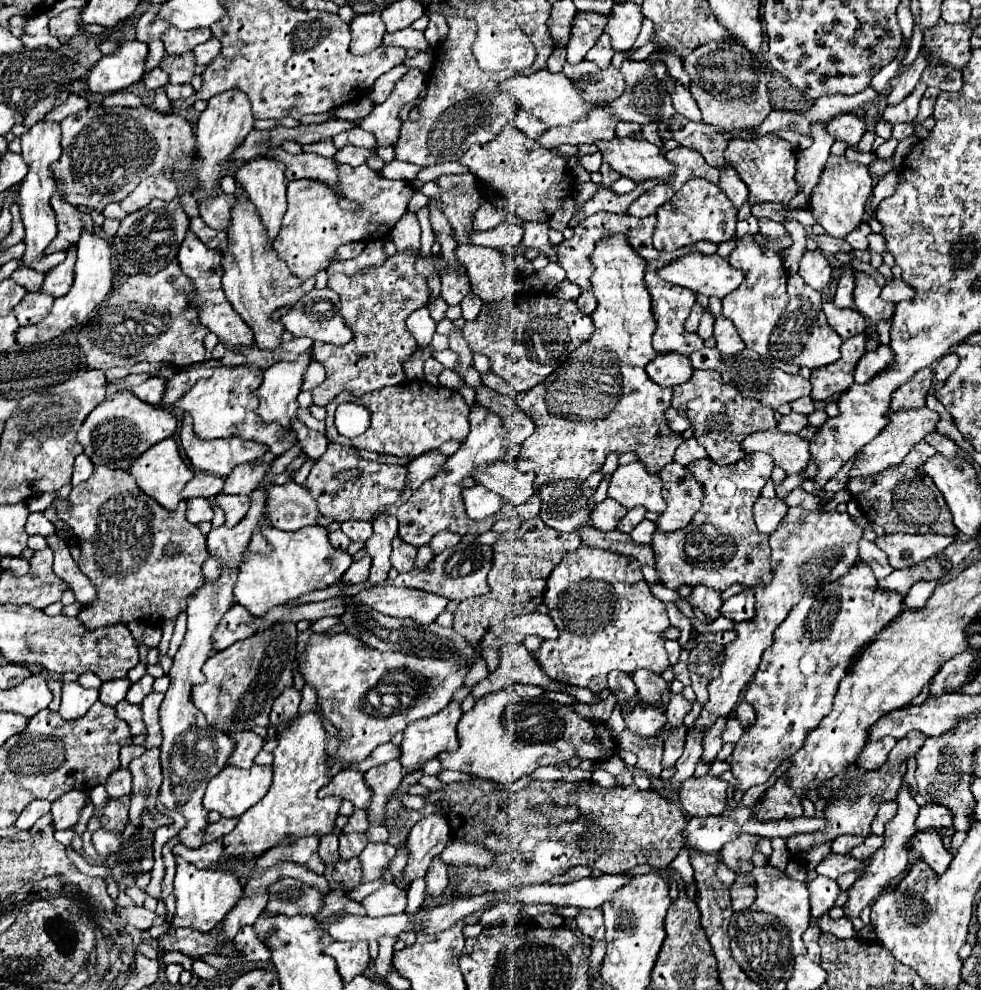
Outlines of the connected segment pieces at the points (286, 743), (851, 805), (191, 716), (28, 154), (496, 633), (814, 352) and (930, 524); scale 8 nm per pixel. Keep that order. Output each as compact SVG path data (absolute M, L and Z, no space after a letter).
M306 712L300 718L292 718L290 728L278 734L278 746L274 750L274 780L268 794L252 806L248 814L238 818L236 828L226 834L224 840L224 856L236 856L236 848L246 844L246 852L238 854L238 860L254 860L260 858L274 846L286 844L288 838L302 836L326 836L336 826L340 798L318 798L318 790L330 782L328 766L326 766L326 730L322 726L320 712Z
M908 734L906 738L898 740L898 744L892 748L886 764L880 770L860 770L856 764L848 766L848 770L844 774L836 774L836 778L824 782L822 786L818 786L818 796L826 798L826 810L824 810L824 818L826 818L826 828L818 830L818 832L810 832L810 834L798 834L798 836L790 836L786 838L786 848L790 852L792 858L802 856L806 850L810 850L812 846L830 842L842 834L852 834L852 836L870 836L870 822L876 816L876 810L880 806L880 802L884 800L894 800L896 798L896 790L902 784L902 776L906 770L906 758L914 756L916 750L924 744L924 734Z
M224 568L218 582L214 584L204 584L190 600L188 600L188 632L184 636L184 642L180 644L180 650L174 658L174 664L172 664L172 670L170 670L170 688L166 692L166 698L160 706L160 726L162 726L162 746L160 746L160 764L162 764L162 774L164 774L164 782L160 786L160 800L162 804L170 810L170 812L180 812L188 824L186 828L178 834L182 838L182 844L186 846L200 846L202 844L202 838L200 834L204 834L204 826L208 826L208 810L202 806L202 796L204 796L204 790L206 790L206 784L226 766L226 760L230 758L232 754L232 738L226 734L226 732L220 732L216 730L214 726L208 726L204 714L200 714L200 710L196 710L192 706L192 700L190 700L190 692L192 692L192 684L200 684L204 682L204 674L202 674L202 664L208 660L210 652L212 652L212 634L220 622L220 618L234 606L234 584L236 584L236 574L238 570L228 570Z
M42 120L36 126L32 126L26 134L20 136L22 140L22 156L24 162L28 164L28 174L20 184L20 212L22 212L22 222L26 228L26 252L24 252L24 260L32 262L32 260L40 260L44 256L46 246L56 238L56 214L50 206L50 198L56 190L56 182L52 178L50 172L50 164L56 162L60 158L62 146L60 146L60 124L58 122L48 122Z
M532 518L532 522L522 522L516 532L500 534L498 542L492 544L494 558L492 570L488 572L488 586L490 592L480 598L470 598L458 604L454 612L452 628L458 634L464 634L468 642L476 644L480 650L494 646L502 648L508 642L522 642L520 634L512 634L504 630L504 618L514 618L520 614L528 614L542 604L542 592L546 586L548 574L558 566L558 562L572 550L580 548L580 536L576 532L564 534L556 532L540 518Z
M790 274L788 276L788 294L790 294L788 308L770 334L770 356L774 360L790 362L796 366L806 366L810 370L836 362L840 358L842 340L828 326L828 322L824 318L820 292L816 292L814 288L804 284L800 274Z
M918 442L906 454L900 466L890 466L880 474L872 474L872 478L852 478L852 482L848 482L846 488L850 490L852 498L858 502L862 516L868 522L880 524L886 534L934 532L944 536L956 536L956 526L952 526L952 516L946 510L946 502L940 490L936 488L932 478L920 470L920 466L934 454L936 450L930 444Z

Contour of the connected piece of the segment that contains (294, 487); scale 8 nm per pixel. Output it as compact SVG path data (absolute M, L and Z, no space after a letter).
M286 482L282 486L268 486L266 490L266 512L270 526L278 530L298 530L316 524L316 502L304 486Z

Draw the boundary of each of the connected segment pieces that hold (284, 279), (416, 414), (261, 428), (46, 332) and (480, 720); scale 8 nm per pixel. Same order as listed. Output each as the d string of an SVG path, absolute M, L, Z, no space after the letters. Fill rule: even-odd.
M236 186L234 198L236 198L236 204L232 208L230 226L228 226L228 248L224 250L224 258L222 258L222 264L224 264L222 286L224 286L226 298L230 300L234 310L252 328L254 344L258 348L272 350L272 348L280 346L280 342L282 342L280 336L284 332L284 326L282 326L282 322L270 320L270 314L274 310L278 310L280 306L298 302L304 294L308 294L314 288L316 278L308 278L308 280L294 278L290 274L288 266L280 260L280 256L276 254L272 244L268 242L268 238L264 234L264 224L262 224L260 216L256 214L256 208L248 202L248 198L240 186Z
M404 380L400 386L388 386L370 394L364 394L360 398L354 398L352 394L344 392L338 394L328 406L326 406L326 434L330 442L338 442L342 446L356 446L366 448L380 454L392 454L398 456L398 450L376 450L376 446L398 446L404 448L404 454L408 458L416 458L424 452L436 450L446 440L458 440L460 444L468 436L468 410L470 406L464 402L464 398L450 388L444 388L440 384L430 384L426 380ZM342 402L356 402L368 408L370 412L370 428L356 438L340 436L334 426L334 412L338 404Z
M248 366L220 368L210 378L196 382L174 406L182 412L188 412L194 418L194 434L198 438L214 440L214 438L238 436L270 446L274 458L280 458L292 446L296 446L298 440L296 436L292 436L290 430L284 430L278 424L264 424L256 416L258 398L254 396L254 390L260 386L260 382L262 382L260 374Z
M82 234L80 242L78 242L78 250L76 250L74 284L72 284L70 292L66 296L54 300L54 306L52 306L50 314L42 322L26 326L26 328L18 328L16 330L16 344L20 348L38 346L38 344L44 344L44 342L50 342L50 340L58 338L60 334L64 334L70 328L76 328L106 298L110 288L112 288L112 252L110 252L110 244L100 234Z
M502 688L476 700L470 712L458 722L460 748L438 756L446 770L466 772L500 784L514 784L540 766L562 764L578 756L582 760L604 762L616 752L616 742L604 722L580 718L572 706L558 706L548 698L522 700L512 688Z

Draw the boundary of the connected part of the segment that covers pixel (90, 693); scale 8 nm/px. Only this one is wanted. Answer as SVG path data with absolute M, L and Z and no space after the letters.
M64 682L62 704L58 712L64 720L76 720L84 716L96 700L98 700L98 690L86 690L78 682Z

